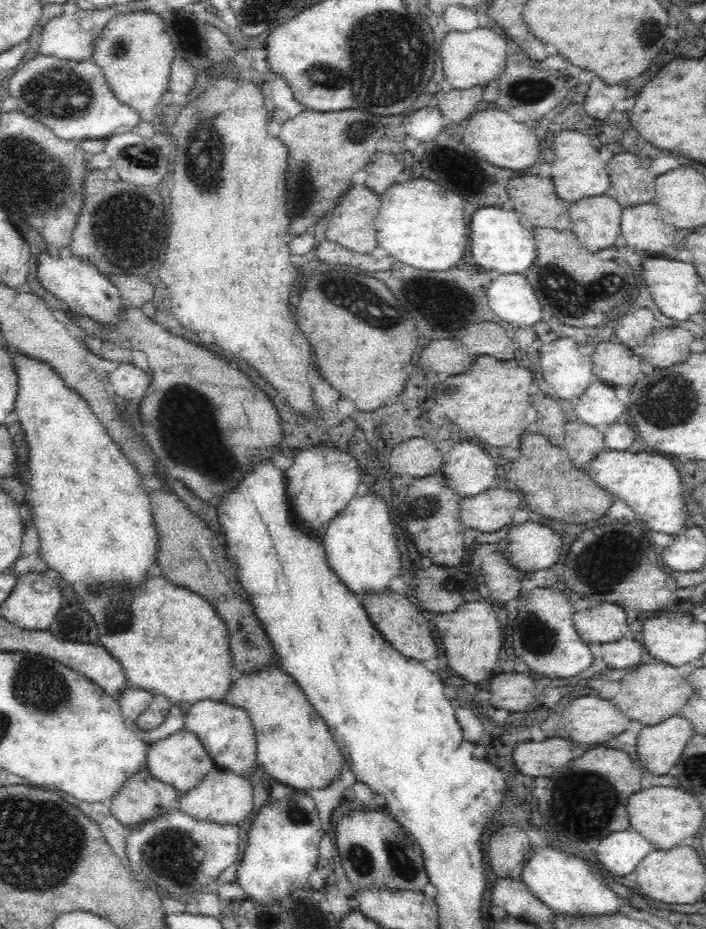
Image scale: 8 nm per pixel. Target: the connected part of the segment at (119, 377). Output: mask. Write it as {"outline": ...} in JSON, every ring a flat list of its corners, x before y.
{"outline":[[120,363,118,368,108,372,109,386,116,397,139,402,151,383,150,372,133,363]]}

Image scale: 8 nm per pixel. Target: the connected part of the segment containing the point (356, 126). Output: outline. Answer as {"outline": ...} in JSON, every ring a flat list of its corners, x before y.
{"outline":[[355,108,341,111,314,111,305,109,295,118,281,122,279,139,287,148,288,168,285,178,286,212,290,217,289,233,298,236,306,233,308,226,326,216,328,210,337,206,342,194,353,185,352,176,370,162,374,153,387,143,387,123,383,116,360,112]]}

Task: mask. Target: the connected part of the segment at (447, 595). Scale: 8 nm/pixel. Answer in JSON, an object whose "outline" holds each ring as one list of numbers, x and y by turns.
{"outline":[[432,564,426,570,416,571,416,597,419,606,429,616,440,612,454,612,464,602,460,592,450,592,442,588,443,567]]}

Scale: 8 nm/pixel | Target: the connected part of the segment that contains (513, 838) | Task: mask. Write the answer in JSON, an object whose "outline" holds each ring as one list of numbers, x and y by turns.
{"outline":[[512,825,499,828,486,842,492,872,512,880,520,880,524,864,532,852,530,837]]}

